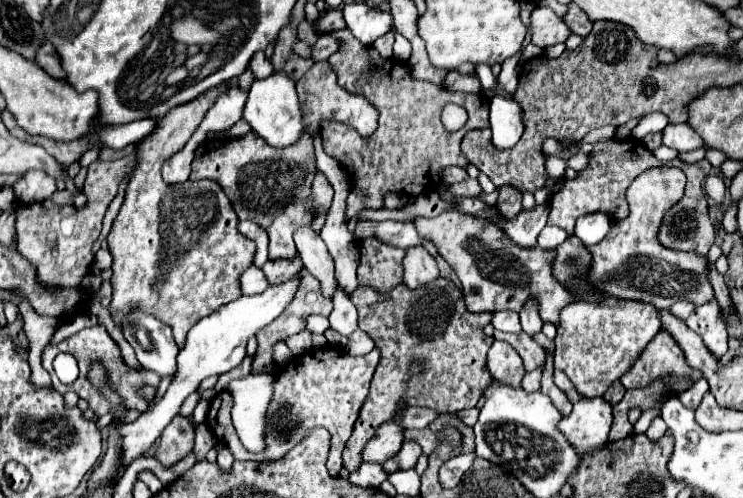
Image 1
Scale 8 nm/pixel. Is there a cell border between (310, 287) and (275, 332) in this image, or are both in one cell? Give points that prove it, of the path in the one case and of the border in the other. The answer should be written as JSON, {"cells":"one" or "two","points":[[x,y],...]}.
{"cells":"one","points":[[302,293]]}

